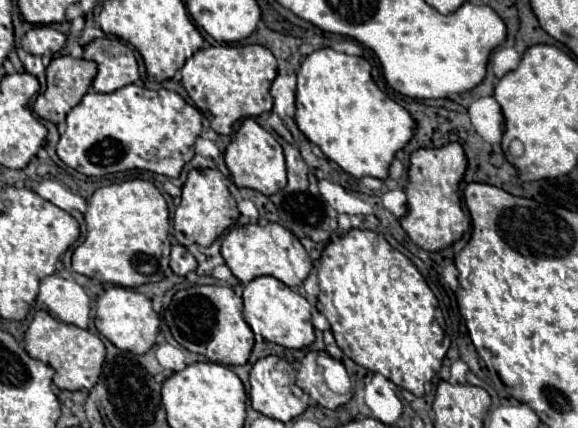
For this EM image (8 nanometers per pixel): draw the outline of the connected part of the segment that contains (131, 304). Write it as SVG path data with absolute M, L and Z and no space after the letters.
M109 287L97 299L95 327L115 347L131 351L131 353L147 353L151 345L155 345L155 337L159 331L159 317L151 307L151 299L145 297L143 293L133 291L133 289L123 289L123 287Z

